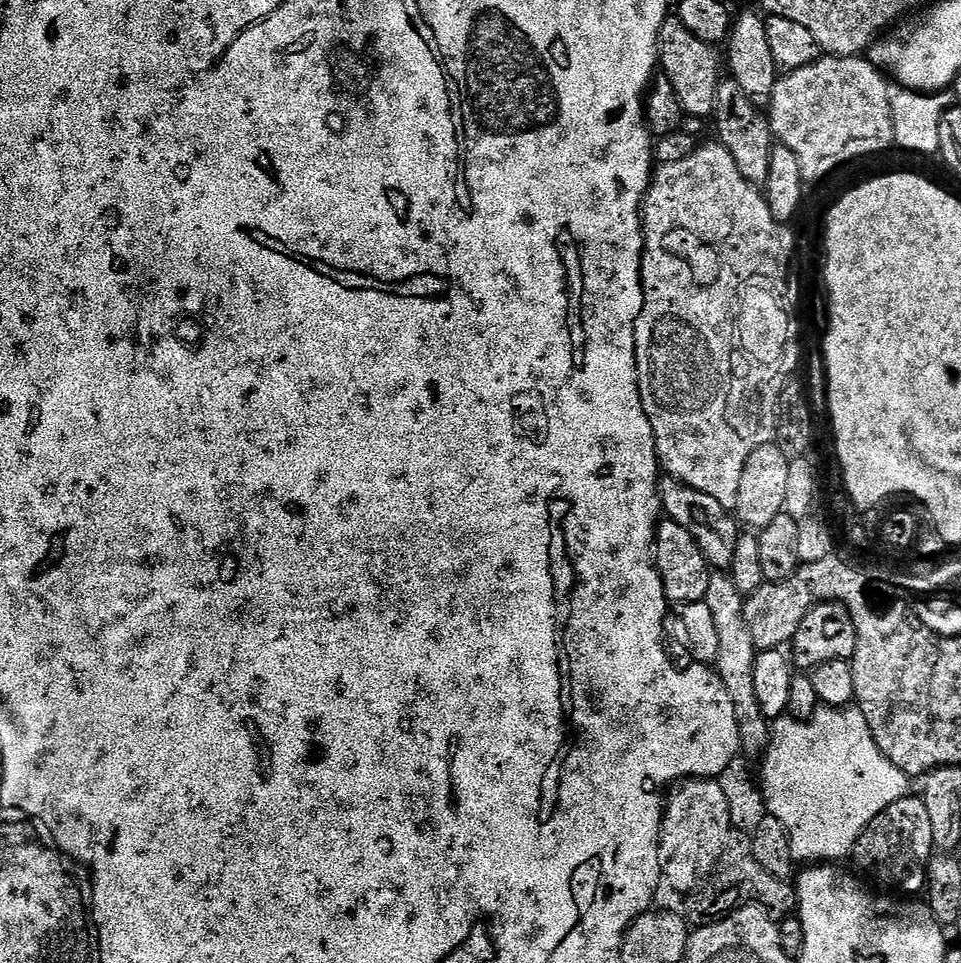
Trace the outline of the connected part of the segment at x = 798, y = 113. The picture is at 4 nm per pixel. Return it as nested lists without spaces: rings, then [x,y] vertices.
[[[821,55],[816,60],[802,66],[801,68],[793,68],[785,71],[783,75],[777,79],[772,95],[766,104],[766,115],[768,124],[772,127],[773,137],[779,143],[785,144],[787,148],[794,154],[794,158],[798,158],[798,166],[800,173],[805,182],[812,180],[820,180],[823,176],[828,176],[835,170],[839,164],[848,164],[851,160],[856,160],[859,156],[872,156],[875,152],[884,152],[888,147],[893,147],[894,144],[894,126],[892,125],[892,115],[888,109],[888,93],[886,91],[885,73],[879,68],[872,65],[872,61],[865,58],[863,55],[858,56],[829,56]]]

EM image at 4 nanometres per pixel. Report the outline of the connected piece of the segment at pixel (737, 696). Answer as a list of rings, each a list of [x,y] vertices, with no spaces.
[[[714,570],[712,572],[703,603],[710,607],[714,626],[717,627],[718,658],[714,667],[734,703],[735,716],[739,720],[741,749],[745,755],[754,758],[754,755],[761,755],[767,749],[771,725],[769,719],[762,713],[758,698],[756,698],[753,666],[758,649],[745,620],[744,601],[743,593],[734,586],[732,577],[727,571]]]

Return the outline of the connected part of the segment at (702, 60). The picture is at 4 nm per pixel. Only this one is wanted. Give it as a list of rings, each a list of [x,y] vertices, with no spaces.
[[[675,16],[664,20],[659,32],[659,67],[667,76],[688,116],[709,117],[715,111],[716,90],[720,81],[718,62],[722,60],[713,45],[702,42]]]

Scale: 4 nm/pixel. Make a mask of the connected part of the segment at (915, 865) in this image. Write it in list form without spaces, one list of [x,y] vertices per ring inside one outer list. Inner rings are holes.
[[[909,794],[890,802],[886,810],[876,815],[856,839],[854,857],[861,873],[869,872],[876,880],[897,888],[900,894],[916,894],[925,887],[928,863],[934,855],[929,811],[919,795]]]

